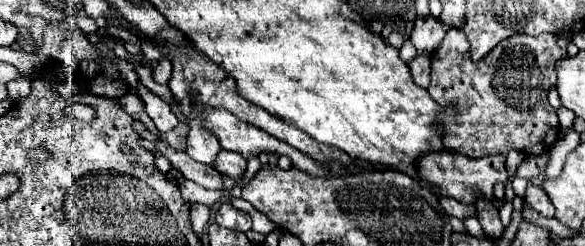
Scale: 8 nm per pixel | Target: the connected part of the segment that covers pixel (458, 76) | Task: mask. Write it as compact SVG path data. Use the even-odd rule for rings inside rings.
M450 28L440 48L432 52L432 70L428 92L440 106L454 104L458 116L440 118L444 128L444 146L470 156L484 158L518 150L526 154L544 154L558 138L560 122L548 102L550 88L556 86L556 60L566 58L554 34L526 36L516 34L502 40L488 56L474 62L468 56L468 40L458 28Z

